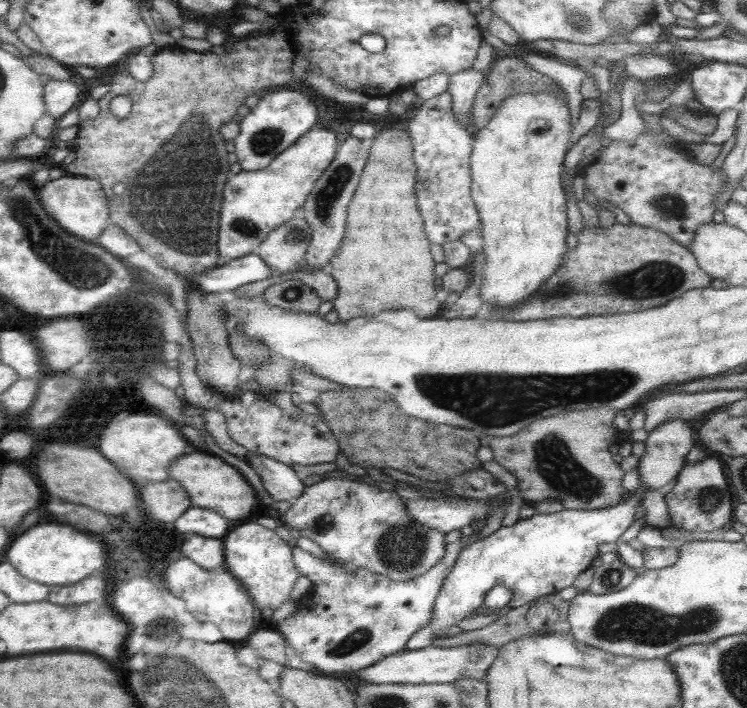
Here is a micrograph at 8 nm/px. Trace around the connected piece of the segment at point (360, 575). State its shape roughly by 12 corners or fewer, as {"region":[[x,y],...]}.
{"region":[[297,547],[311,584],[277,632],[321,675],[370,667],[431,621],[461,550],[395,582]]}

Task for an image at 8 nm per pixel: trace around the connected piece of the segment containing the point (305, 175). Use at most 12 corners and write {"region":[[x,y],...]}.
{"region":[[306,133],[265,168],[226,180],[220,263],[254,252],[293,216],[337,136]]}

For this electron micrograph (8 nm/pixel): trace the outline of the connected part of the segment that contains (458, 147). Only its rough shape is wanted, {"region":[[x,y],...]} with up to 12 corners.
{"region":[[445,90],[408,122],[415,202],[430,244],[479,229],[472,133]]}

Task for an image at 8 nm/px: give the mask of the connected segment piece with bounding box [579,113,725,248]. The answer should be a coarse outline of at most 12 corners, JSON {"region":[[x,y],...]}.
{"region":[[659,115],[579,172],[593,202],[689,248],[721,168],[667,148]]}

